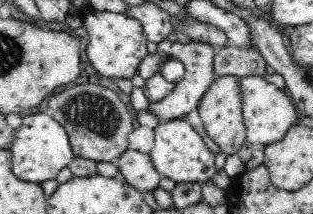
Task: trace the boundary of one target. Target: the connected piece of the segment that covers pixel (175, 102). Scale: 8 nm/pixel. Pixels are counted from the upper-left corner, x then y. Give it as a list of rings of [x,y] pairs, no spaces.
[[[197,41],[189,50],[189,56],[168,56],[169,60],[181,60],[185,64],[185,78],[177,83],[171,94],[161,102],[149,104],[149,109],[159,113],[161,120],[181,118],[197,110],[201,98],[215,80],[215,55],[210,44]]]

